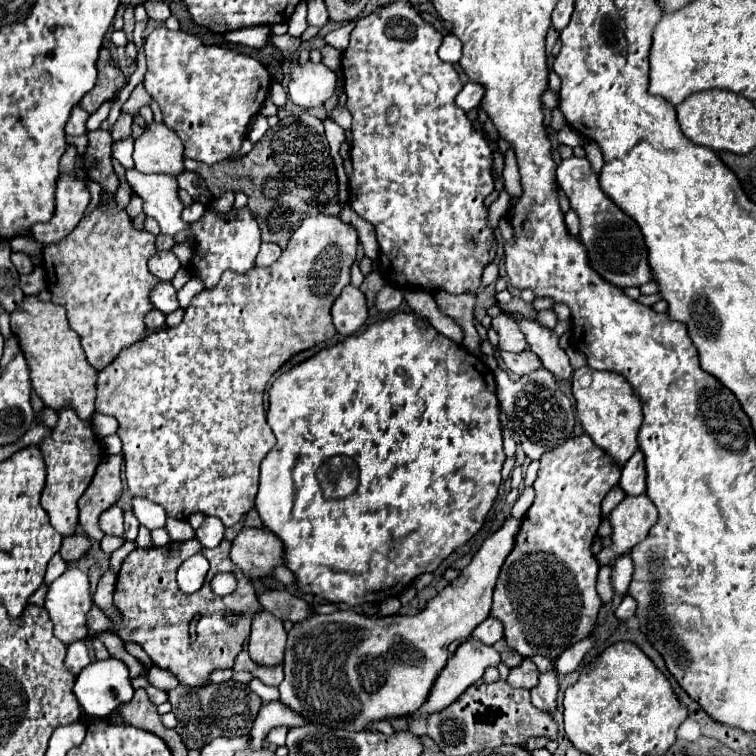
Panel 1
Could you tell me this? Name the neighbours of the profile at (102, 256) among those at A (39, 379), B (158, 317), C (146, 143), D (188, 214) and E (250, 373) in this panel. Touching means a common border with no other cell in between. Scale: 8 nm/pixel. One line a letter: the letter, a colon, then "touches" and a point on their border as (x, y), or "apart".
A: touches (76, 333)
B: touches (144, 317)
C: apart
D: apart
E: touches (121, 351)

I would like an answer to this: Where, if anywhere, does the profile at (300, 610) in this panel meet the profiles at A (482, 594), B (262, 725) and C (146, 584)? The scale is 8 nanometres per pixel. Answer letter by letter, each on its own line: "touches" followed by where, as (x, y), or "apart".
A: touches (303, 619)
B: apart
C: touches (258, 601)

